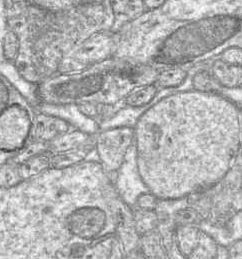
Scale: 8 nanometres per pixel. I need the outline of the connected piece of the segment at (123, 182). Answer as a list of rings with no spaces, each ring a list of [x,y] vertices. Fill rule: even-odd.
[[[135,137],[134,142],[127,148],[124,161],[118,171],[107,173],[109,173],[109,178],[115,185],[121,199],[131,209],[137,207],[137,200],[140,195],[150,193],[139,174]]]

